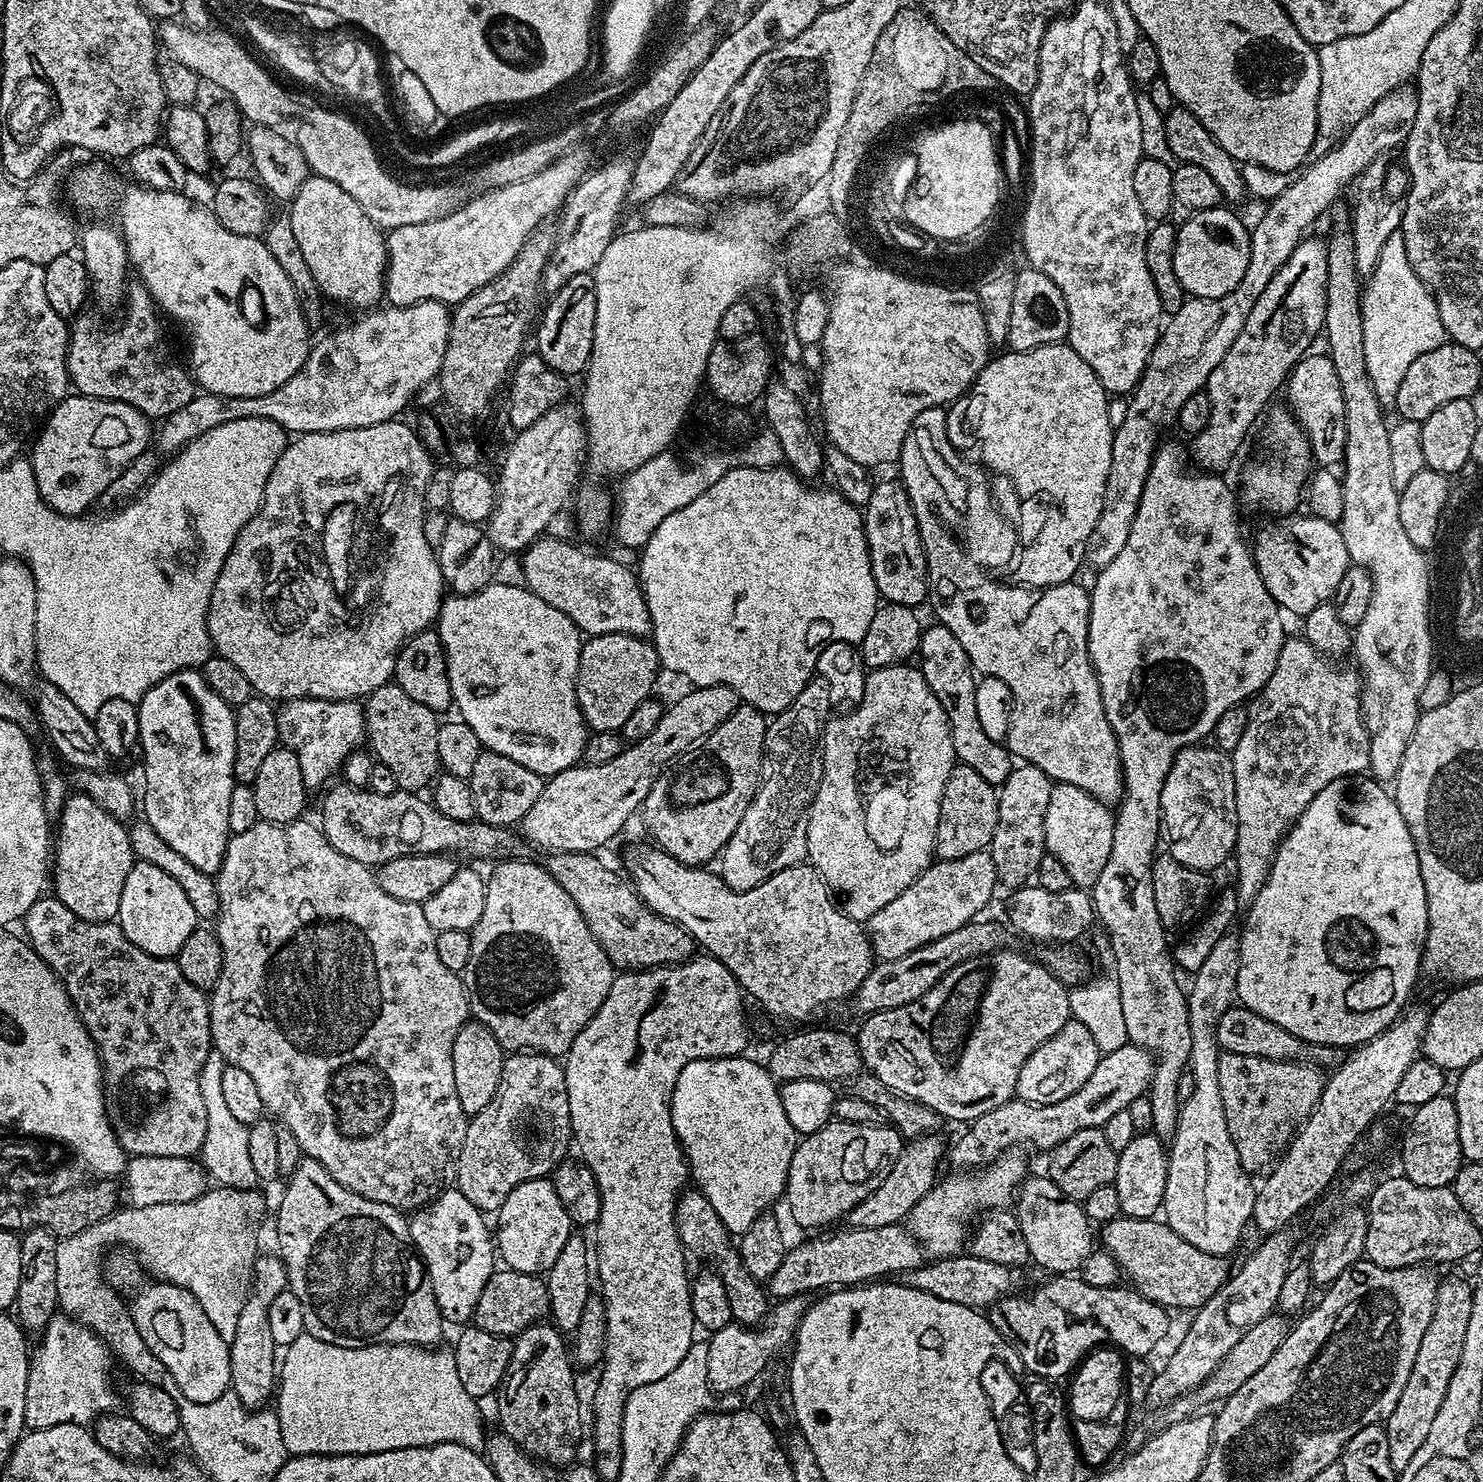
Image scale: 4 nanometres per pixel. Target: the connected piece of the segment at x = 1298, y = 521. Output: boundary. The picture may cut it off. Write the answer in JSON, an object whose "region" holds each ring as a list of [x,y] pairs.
{"region":[[[1288,514],[1283,517],[1284,524],[1268,524],[1256,532],[1256,545],[1251,545],[1250,551],[1256,568],[1260,572],[1266,590],[1276,599],[1285,613],[1293,612],[1296,618],[1303,618],[1314,610],[1314,606],[1329,603],[1338,590],[1338,582],[1342,582],[1342,574],[1350,566],[1346,542],[1342,542],[1339,527],[1333,521],[1323,520],[1311,514]]]}

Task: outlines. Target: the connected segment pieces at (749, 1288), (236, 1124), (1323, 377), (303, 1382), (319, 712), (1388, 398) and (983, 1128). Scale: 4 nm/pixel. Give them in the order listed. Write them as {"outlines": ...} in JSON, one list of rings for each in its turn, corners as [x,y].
{"outlines":[[[[685,1190],[680,1193],[680,1199],[676,1202],[676,1229],[681,1245],[691,1255],[693,1252],[700,1260],[713,1260],[710,1268],[718,1278],[722,1278],[726,1286],[726,1298],[730,1302],[733,1321],[743,1326],[763,1324],[770,1309],[769,1297],[765,1289],[746,1270],[733,1237],[726,1230],[726,1226],[722,1226],[722,1218],[718,1218],[718,1210],[710,1206],[708,1199],[699,1190]]],[[[215,1050],[209,1052],[207,1062],[203,1066],[199,1078],[199,1086],[202,1091],[202,1100],[206,1107],[207,1132],[200,1151],[200,1160],[205,1167],[207,1175],[217,1185],[234,1187],[238,1189],[255,1189],[258,1178],[251,1165],[249,1146],[249,1127],[232,1117],[231,1111],[223,1099],[222,1091],[222,1070],[225,1062],[220,1052]]],[[[1306,354],[1293,368],[1285,381],[1287,407],[1295,416],[1311,446],[1313,461],[1322,468],[1339,465],[1344,458],[1346,444],[1345,398],[1331,355]]],[[[307,1334],[294,1338],[294,1342],[290,1342],[283,1349],[282,1359],[278,1364],[278,1387],[274,1393],[274,1411],[288,1456],[357,1456],[403,1448],[429,1448],[431,1444],[461,1444],[480,1450],[486,1444],[486,1431],[484,1432],[484,1420],[480,1417],[480,1408],[476,1404],[479,1404],[477,1397],[462,1390],[462,1381],[458,1379],[458,1366],[454,1366],[454,1354],[447,1347],[444,1349],[444,1346],[419,1344],[367,1344],[361,1348],[347,1348],[327,1344]]],[[[285,700],[279,705],[276,721],[279,743],[298,758],[302,782],[309,790],[323,789],[333,779],[331,776],[343,769],[349,754],[366,740],[364,705],[360,700]]],[[[1400,231],[1390,234],[1386,246],[1382,246],[1378,266],[1374,266],[1372,275],[1367,277],[1362,288],[1360,313],[1362,314],[1362,346],[1366,350],[1366,370],[1374,386],[1374,394],[1378,394],[1381,405],[1395,405],[1398,386],[1402,386],[1402,374],[1410,370],[1410,362],[1414,362],[1414,358],[1422,358],[1426,350],[1434,350],[1446,343],[1436,298],[1428,291],[1422,278],[1414,274],[1414,266],[1410,266],[1410,258],[1406,258],[1406,242]]],[[[1129,1042],[1118,1046],[1118,1050],[1103,1053],[1082,1090],[1074,1090],[1074,1094],[1062,1098],[1062,1102],[1035,1104],[1019,1098],[1007,1100],[998,1106],[998,1110],[990,1110],[990,1114],[982,1114],[967,1125],[968,1132],[961,1134],[960,1141],[953,1148],[951,1145],[947,1163],[952,1163],[951,1167],[956,1170],[975,1170],[992,1163],[1009,1150],[1019,1149],[1019,1144],[1033,1144],[1036,1148],[1051,1150],[1066,1142],[1070,1134],[1078,1134],[1078,1130],[1103,1128],[1114,1114],[1127,1112],[1130,1102],[1142,1094],[1140,1067],[1144,1059],[1146,1056],[1142,1049]]]]}

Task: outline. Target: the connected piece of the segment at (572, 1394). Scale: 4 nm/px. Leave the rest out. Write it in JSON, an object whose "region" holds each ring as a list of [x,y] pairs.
{"region":[[[551,1323],[531,1324],[512,1340],[510,1366],[506,1366],[506,1374],[494,1396],[496,1416],[500,1419],[498,1428],[527,1456],[533,1456],[542,1464],[568,1466],[577,1459],[580,1396],[576,1393],[572,1368],[569,1345],[560,1329]]]}

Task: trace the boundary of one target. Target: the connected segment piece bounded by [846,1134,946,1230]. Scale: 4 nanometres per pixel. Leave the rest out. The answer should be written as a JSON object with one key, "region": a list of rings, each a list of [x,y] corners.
{"region":[[[929,1134],[909,1139],[898,1154],[894,1166],[890,1166],[890,1174],[882,1178],[882,1186],[878,1186],[878,1190],[862,1198],[858,1206],[848,1211],[847,1227],[878,1230],[878,1226],[894,1226],[907,1221],[916,1203],[938,1182],[936,1167],[939,1166],[940,1160],[942,1164],[946,1156],[946,1144],[944,1148],[942,1137],[940,1134]]]}

